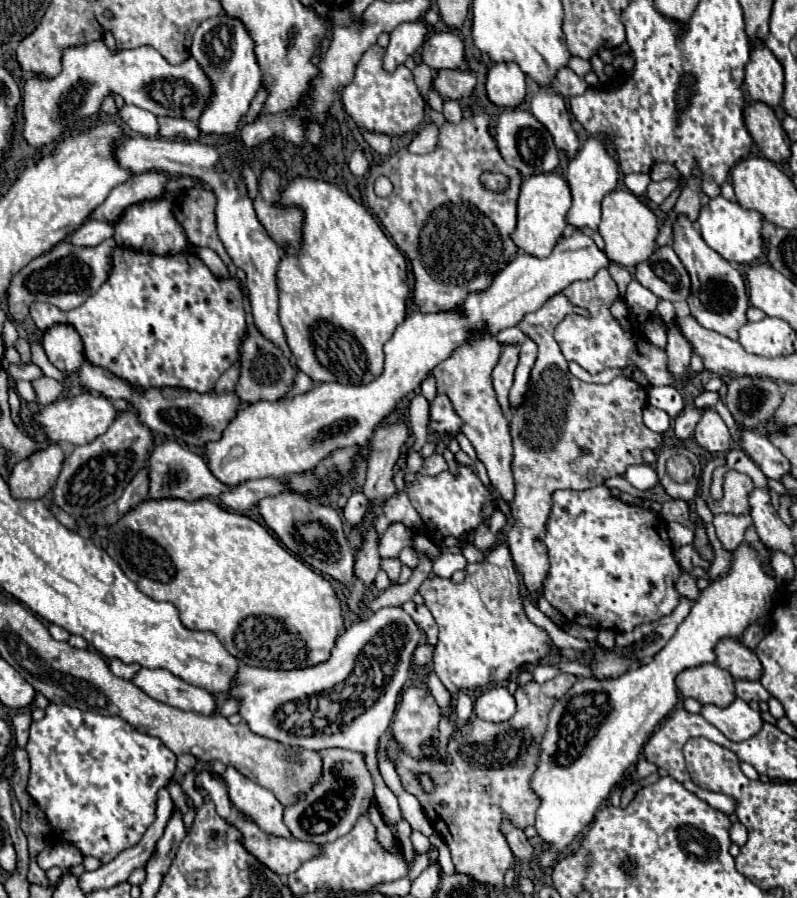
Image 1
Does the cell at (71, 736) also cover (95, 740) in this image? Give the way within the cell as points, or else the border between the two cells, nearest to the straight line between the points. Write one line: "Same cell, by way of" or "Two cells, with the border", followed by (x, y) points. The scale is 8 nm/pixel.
Same cell, by way of (74, 741), (85, 749)

